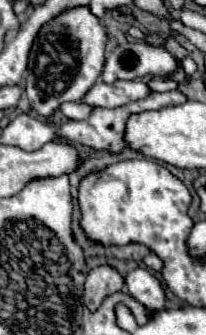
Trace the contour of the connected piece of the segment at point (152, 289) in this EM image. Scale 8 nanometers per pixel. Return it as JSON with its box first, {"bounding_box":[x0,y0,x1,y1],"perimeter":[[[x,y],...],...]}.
{"bounding_box":[126,267,166,313],"perimeter":[[[136,267],[126,275],[126,287],[132,297],[136,297],[148,311],[156,313],[164,309],[166,295],[162,283],[144,267]]]}

